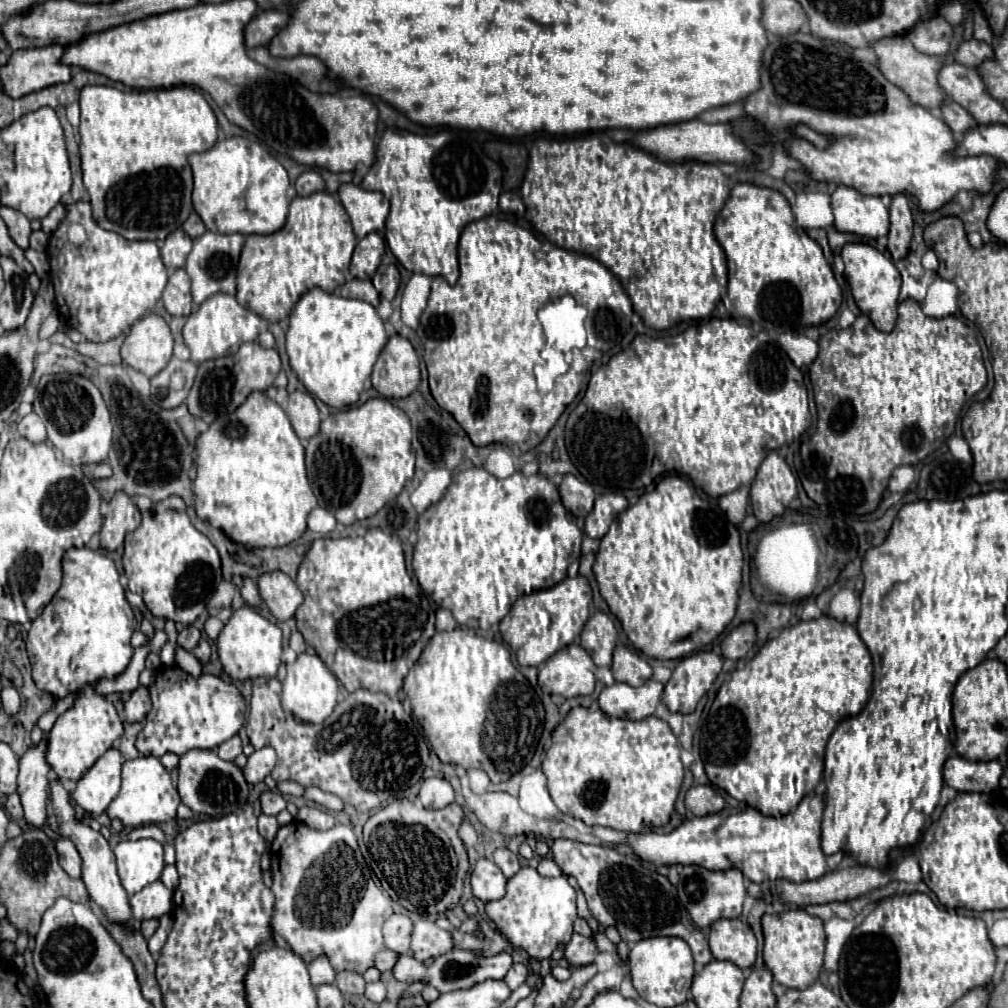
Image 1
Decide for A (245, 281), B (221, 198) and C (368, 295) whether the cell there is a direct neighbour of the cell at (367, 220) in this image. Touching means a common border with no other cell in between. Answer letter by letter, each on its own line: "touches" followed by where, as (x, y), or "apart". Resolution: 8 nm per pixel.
A: touches (348, 216)
B: apart
C: apart

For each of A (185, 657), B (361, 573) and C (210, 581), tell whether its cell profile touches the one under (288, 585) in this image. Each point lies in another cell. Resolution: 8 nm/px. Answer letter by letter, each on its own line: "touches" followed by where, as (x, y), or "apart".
A: apart
B: touches (302, 596)
C: apart

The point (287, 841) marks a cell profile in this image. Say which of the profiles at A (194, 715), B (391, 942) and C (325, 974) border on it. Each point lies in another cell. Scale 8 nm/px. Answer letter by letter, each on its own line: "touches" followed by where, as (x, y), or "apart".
A: apart
B: touches (381, 930)
C: touches (328, 962)

